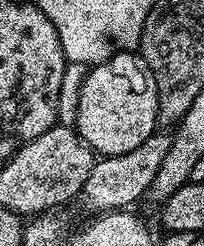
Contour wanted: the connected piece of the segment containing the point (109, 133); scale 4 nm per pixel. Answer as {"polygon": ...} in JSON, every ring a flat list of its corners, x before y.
{"polygon":[[136,51,116,52,102,64,92,65,88,69,85,81,77,92,77,121,75,127,89,147,98,157,118,156,135,150,135,146,143,146,147,138,158,131,157,122,157,87,155,74,147,66,147,62]]}

